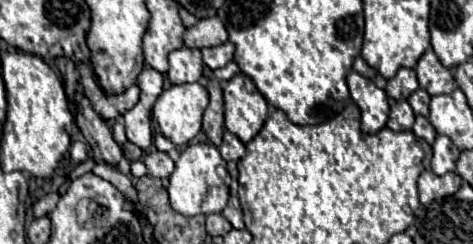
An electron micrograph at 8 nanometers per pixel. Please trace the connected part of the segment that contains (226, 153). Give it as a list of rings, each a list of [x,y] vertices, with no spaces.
[[[225,132],[223,134],[223,144],[219,146],[219,152],[221,156],[229,162],[229,160],[241,160],[245,156],[245,144],[231,132]]]

